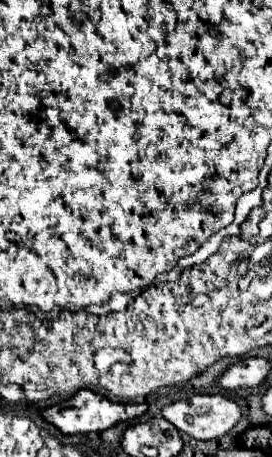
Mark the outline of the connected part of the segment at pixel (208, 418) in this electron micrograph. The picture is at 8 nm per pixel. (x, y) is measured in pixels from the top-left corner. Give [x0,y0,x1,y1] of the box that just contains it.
[161,395,241,439]

